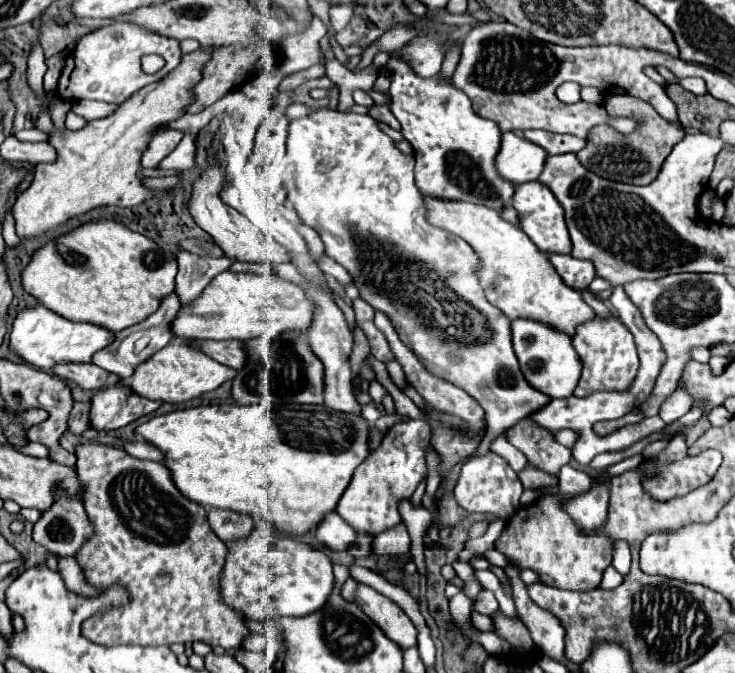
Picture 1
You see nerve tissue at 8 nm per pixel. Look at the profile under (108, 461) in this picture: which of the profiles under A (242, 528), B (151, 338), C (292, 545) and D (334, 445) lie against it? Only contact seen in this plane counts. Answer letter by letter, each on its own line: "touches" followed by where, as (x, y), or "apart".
A: touches (211, 528)
B: apart
C: touches (218, 586)
D: touches (181, 491)

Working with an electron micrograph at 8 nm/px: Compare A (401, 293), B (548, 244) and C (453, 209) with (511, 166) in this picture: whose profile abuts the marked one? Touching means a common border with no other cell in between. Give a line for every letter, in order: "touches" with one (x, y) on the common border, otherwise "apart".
A: apart
B: touches (526, 182)
C: apart

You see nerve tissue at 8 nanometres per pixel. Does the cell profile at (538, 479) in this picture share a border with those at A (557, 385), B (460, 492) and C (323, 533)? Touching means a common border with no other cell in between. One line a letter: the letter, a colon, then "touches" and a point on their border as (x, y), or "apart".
A: apart
B: touches (520, 480)
C: apart

